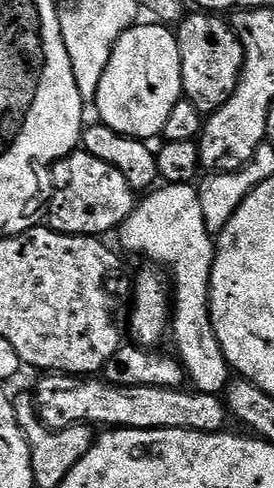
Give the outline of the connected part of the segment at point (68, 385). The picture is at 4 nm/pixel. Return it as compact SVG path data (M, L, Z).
M49 372L31 390L38 420L49 430L67 430L69 426L105 426L101 428L120 428L123 430L198 430L208 434L218 433L227 419L226 403L215 394L198 394L187 388L167 386L116 386L97 376L78 376Z

